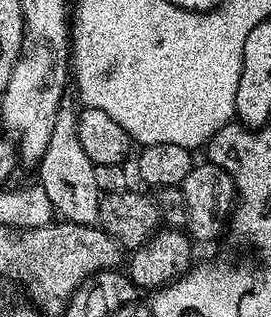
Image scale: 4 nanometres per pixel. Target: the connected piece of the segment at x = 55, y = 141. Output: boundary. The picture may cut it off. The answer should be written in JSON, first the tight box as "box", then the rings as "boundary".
{"box":[38,102,102,226],"boundary":[[[64,102],[58,110],[52,138],[38,163],[39,181],[48,198],[52,200],[55,211],[65,221],[90,226],[98,221],[99,200],[102,193],[96,184],[95,165],[88,160],[87,153],[79,142],[79,134],[76,132],[77,111],[77,107],[70,105],[70,102]]]}

